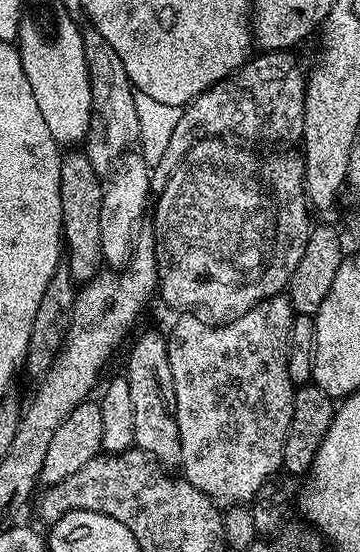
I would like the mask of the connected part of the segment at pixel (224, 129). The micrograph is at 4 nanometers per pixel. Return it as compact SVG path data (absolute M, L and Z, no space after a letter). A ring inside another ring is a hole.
M289 49L254 54L239 70L231 72L223 81L211 85L208 91L185 104L163 157L151 169L150 192L160 193L165 188L167 181L171 181L173 170L201 139L238 135L257 143L298 142L305 128L307 75L305 71L301 72L293 54Z

